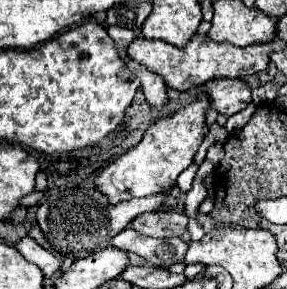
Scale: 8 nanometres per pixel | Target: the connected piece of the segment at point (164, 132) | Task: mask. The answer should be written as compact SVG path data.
M202 95L196 101L180 107L168 117L162 117L150 125L142 137L142 141L120 155L114 163L100 171L96 177L96 189L100 189L112 203L154 195L158 191L170 189L176 185L176 177L192 163L200 143L204 141L206 131L206 109L210 107L210 97Z

